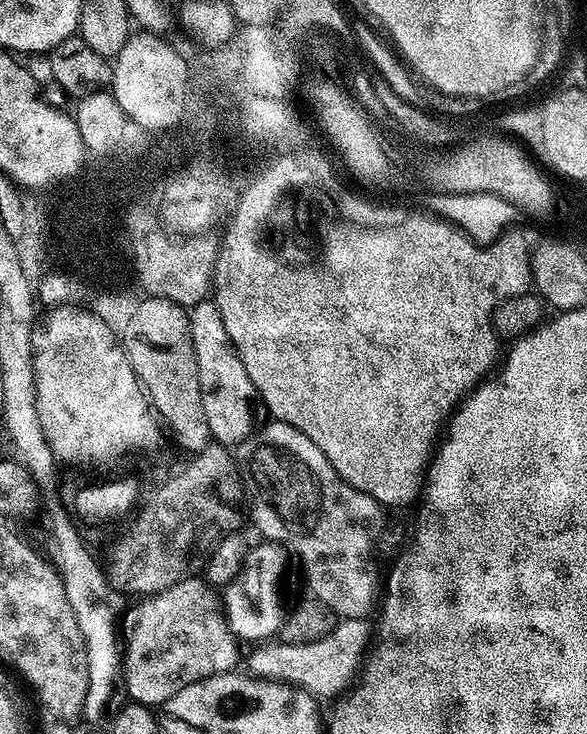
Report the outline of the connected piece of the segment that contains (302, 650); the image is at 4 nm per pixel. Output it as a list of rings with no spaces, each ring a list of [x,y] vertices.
[[[364,618],[359,620],[341,619],[332,633],[309,644],[261,643],[259,646],[253,647],[256,649],[249,656],[247,653],[247,671],[258,680],[275,680],[281,684],[291,684],[293,688],[309,692],[311,696],[317,698],[328,696],[331,692],[343,693],[357,679],[358,673],[361,671],[362,657],[369,647],[368,622]]]

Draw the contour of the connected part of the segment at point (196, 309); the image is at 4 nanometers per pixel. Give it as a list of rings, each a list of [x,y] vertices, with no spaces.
[[[211,299],[198,302],[188,312],[188,321],[202,390],[202,406],[206,410],[212,440],[225,446],[235,446],[251,436],[258,427],[256,387],[254,382],[250,382],[250,374],[246,374],[246,366],[242,366],[242,358],[238,358],[230,342],[230,334],[226,334],[226,326],[216,303]]]

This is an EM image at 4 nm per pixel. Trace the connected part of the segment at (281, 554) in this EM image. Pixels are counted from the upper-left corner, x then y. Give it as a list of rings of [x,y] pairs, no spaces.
[[[260,542],[253,547],[244,559],[244,571],[238,577],[240,592],[248,604],[223,605],[228,625],[232,627],[237,641],[256,640],[252,642],[264,642],[275,637],[284,627],[286,609],[284,610],[284,579],[288,576],[289,549],[282,544]]]

